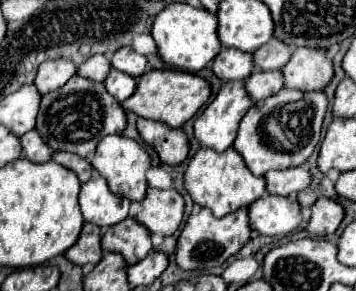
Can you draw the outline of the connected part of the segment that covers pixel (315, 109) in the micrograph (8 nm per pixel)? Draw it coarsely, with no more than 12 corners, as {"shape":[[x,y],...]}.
{"shape":[[282,88],[234,140],[248,170],[300,166],[320,142],[324,92]]}

